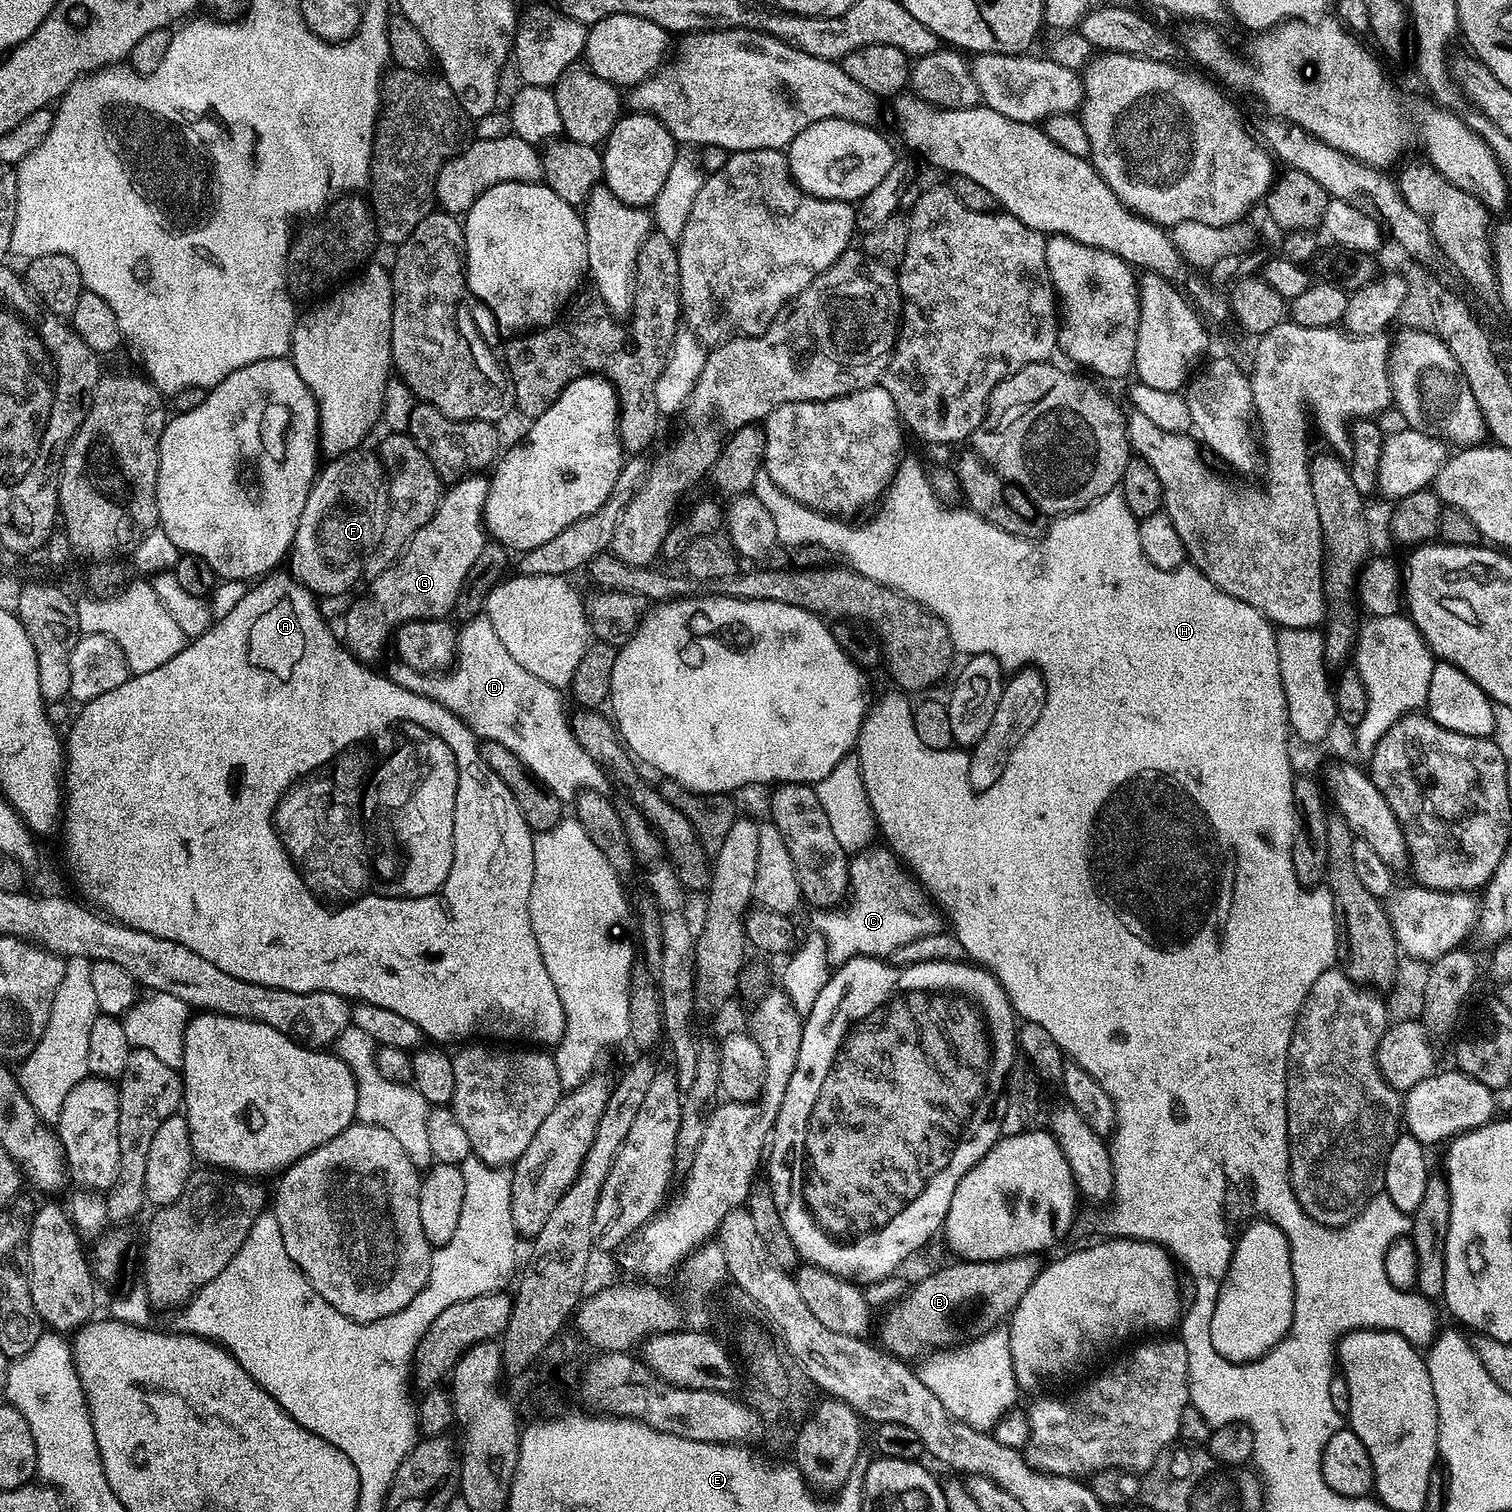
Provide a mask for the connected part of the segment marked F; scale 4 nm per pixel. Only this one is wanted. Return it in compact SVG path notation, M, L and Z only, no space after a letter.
M364 451L344 452L329 459L328 465L319 469L306 498L306 506L302 506L302 518L298 518L298 530L294 534L290 553L290 570L301 584L305 584L320 598L352 592L355 589L356 579L364 576L364 564L380 545L380 539L386 530L388 481L384 465L380 463L379 455L375 451Z

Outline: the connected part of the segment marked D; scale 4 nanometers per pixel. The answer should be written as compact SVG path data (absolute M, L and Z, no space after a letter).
M487 615L475 616L459 629L458 657L451 674L425 674L399 662L393 664L392 672L390 671L393 682L450 710L480 740L502 742L506 750L514 750L514 754L518 754L518 758L527 766L528 771L560 801L575 801L581 790L596 790L601 787L600 783L603 782L605 773L601 765L597 764L594 758L590 758L586 750L582 750L578 738L574 738L569 713L567 711L564 713L564 700L560 697L563 696L561 689L542 682L542 678L534 678L530 670L525 670L507 652L506 646L502 646L502 641L498 639L498 633Z

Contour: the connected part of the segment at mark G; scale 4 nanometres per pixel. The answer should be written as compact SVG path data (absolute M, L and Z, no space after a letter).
M473 474L459 480L457 484L451 485L441 495L440 509L434 514L434 518L430 518L430 522L426 522L426 526L422 526L422 530L418 530L418 534L410 541L406 551L401 559L395 564L390 565L386 570L382 570L382 574L371 577L367 581L368 589L361 596L357 595L352 601L350 610L342 617L342 625L344 624L344 636L342 632L342 640L349 652L361 662L372 662L368 660L376 660L384 652L384 647L389 647L390 641L393 639L396 629L403 627L404 624L411 623L412 620L443 620L456 607L456 599L462 590L462 586L466 582L466 574L470 574L470 566L474 566L474 558L478 558L478 554L482 554L486 543L486 529L484 527L484 507L486 506L486 498L488 497L488 480L483 475Z

